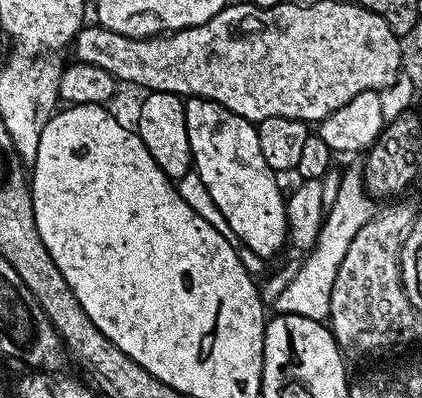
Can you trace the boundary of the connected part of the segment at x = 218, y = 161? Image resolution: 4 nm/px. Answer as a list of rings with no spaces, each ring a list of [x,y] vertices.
[[[200,97],[186,98],[184,111],[194,172],[205,183],[217,211],[221,211],[223,225],[236,238],[240,237],[243,247],[270,259],[289,241],[287,203],[285,193],[275,182],[276,174],[265,163],[265,155],[261,155],[258,128],[217,102]]]

